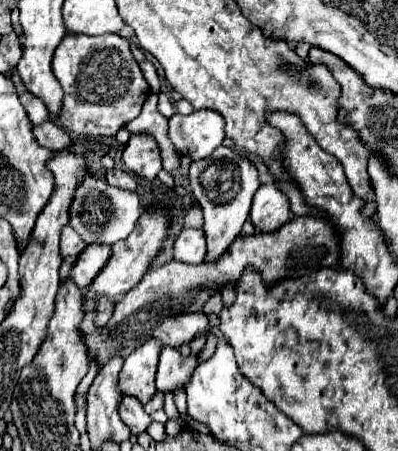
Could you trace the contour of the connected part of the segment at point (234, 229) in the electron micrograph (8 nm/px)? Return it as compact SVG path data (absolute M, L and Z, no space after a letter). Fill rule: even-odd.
M219 146L211 156L193 162L189 170L189 180L191 180L191 190L199 206L203 208L203 216L205 216L205 224L203 224L207 236L205 262L213 264L231 246L235 236L239 236L245 220L249 218L253 194L257 192L261 182L255 164L249 162L245 156L241 156L237 150L231 150L227 146Z

